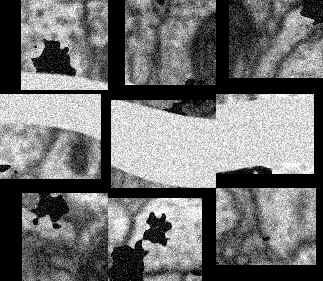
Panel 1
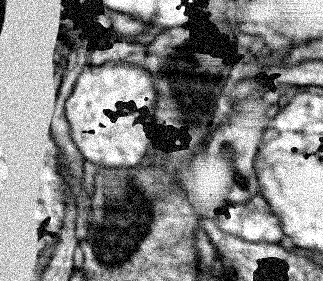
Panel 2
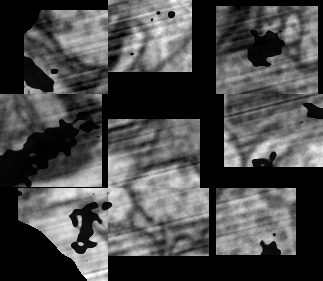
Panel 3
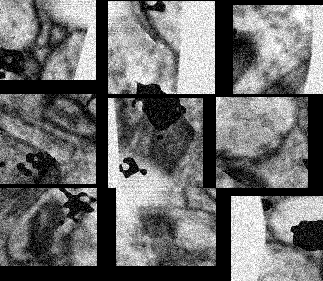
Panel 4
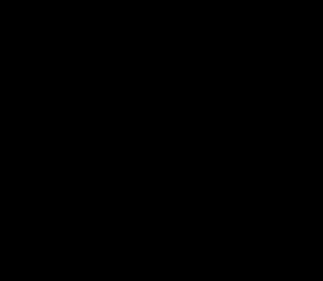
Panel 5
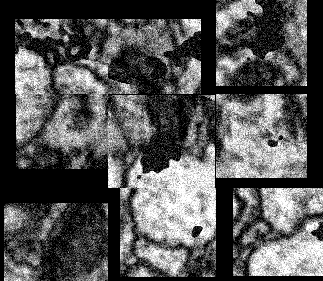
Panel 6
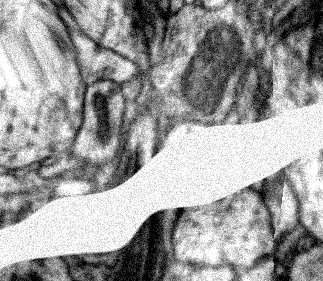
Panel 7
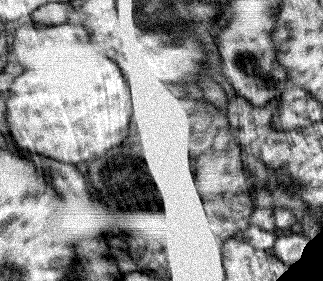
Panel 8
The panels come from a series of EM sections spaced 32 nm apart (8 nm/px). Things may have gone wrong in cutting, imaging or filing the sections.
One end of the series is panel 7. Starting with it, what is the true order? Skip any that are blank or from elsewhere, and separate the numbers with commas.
7, 2, 6, 1, 8, 3, 4

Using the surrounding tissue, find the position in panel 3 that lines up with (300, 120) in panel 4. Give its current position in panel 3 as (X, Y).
(144, 168)

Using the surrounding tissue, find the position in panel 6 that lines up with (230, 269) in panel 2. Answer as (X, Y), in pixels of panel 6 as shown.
(76, 27)

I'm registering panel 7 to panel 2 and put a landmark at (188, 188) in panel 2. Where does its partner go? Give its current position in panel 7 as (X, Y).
(145, 96)

